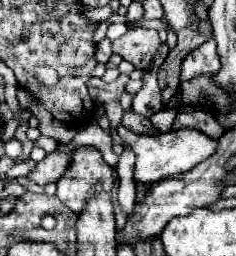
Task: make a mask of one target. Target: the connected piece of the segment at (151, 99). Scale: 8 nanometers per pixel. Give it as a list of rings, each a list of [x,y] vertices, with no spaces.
[[[161,43],[159,49],[155,51],[151,65],[147,69],[143,69],[143,87],[133,95],[133,113],[141,115],[141,117],[149,119],[153,113],[157,113],[163,107],[161,89],[157,85],[157,73],[159,73],[159,67],[163,65],[167,53],[169,53],[167,43]]]

